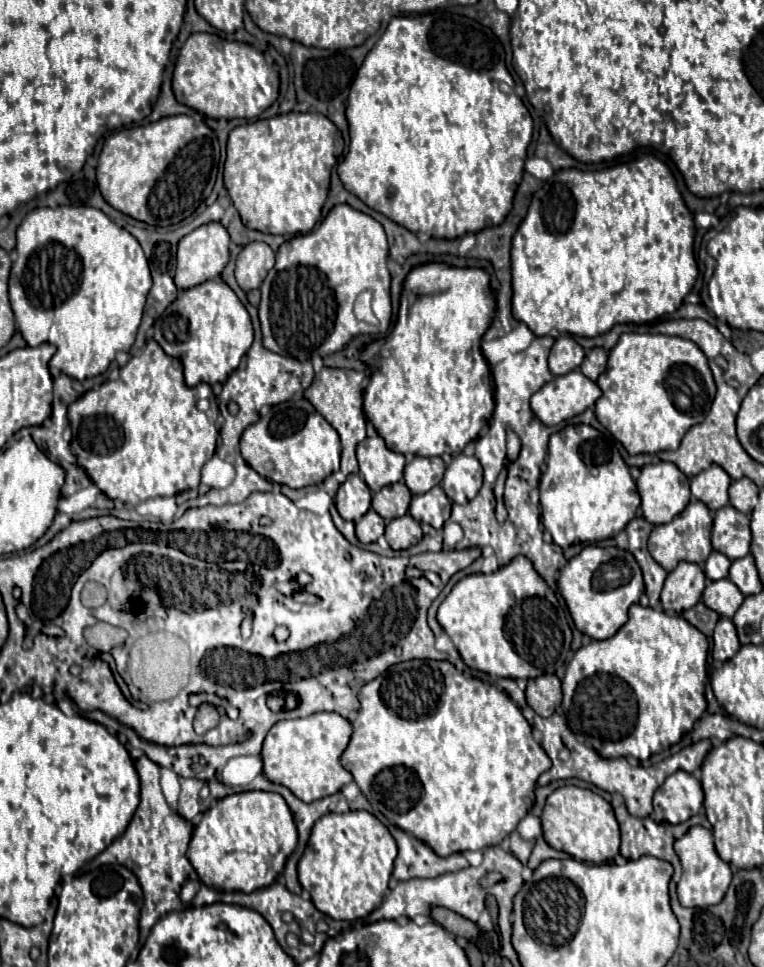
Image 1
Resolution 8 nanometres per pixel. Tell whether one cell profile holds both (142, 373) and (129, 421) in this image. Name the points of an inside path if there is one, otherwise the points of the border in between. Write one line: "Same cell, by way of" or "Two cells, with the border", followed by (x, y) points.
Same cell, by way of (124, 391), (121, 401), (131, 417)

